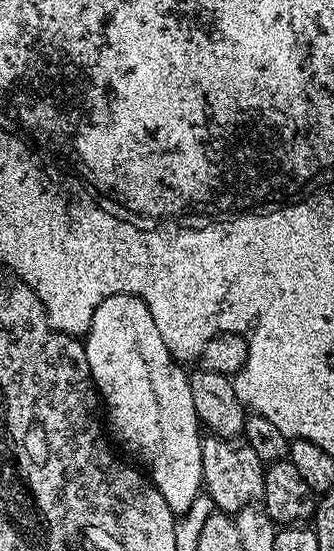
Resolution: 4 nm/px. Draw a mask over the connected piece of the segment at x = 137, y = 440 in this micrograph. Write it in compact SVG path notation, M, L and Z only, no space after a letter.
M110 296L109 298L105 298L102 300L97 307L95 307L95 313L91 315L91 325L87 327L85 333L85 347L87 349L87 361L89 362L89 370L91 371L92 381L97 389L98 395L101 397L102 407L105 409L105 420L111 423L111 428L116 432L117 435L120 436L121 439L124 440L125 443L128 444L129 447L132 448L133 451L136 452L137 455L143 459L142 467L145 469L146 475L149 477L152 484L154 484L155 489L161 494L161 498L165 498L165 502L169 502L169 506L171 507L171 511L176 514L182 514L182 512L187 512L191 507L195 504L195 499L198 498L199 492L201 496L201 489L203 488L203 463L201 462L201 446L203 445L203 441L201 439L201 425L199 422L199 415L197 414L197 410L193 406L193 394L189 390L189 382L187 381L188 373L186 371L182 372L181 369L175 365L176 357L173 355L172 349L168 348L167 344L161 338L161 333L157 331L157 322L153 322L153 314L149 314L149 310L145 306L145 302L140 300L138 296Z

